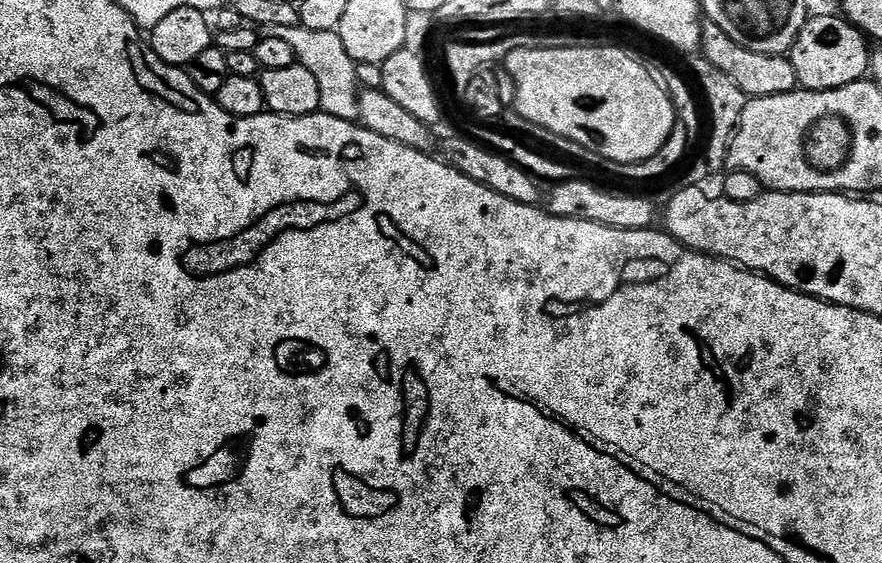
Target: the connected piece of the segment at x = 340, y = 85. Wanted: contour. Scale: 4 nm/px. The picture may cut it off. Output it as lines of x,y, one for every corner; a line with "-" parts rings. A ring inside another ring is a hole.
299,24
294,26
274,26
270,30
274,38
282,38
282,42
290,45
294,50
297,61
310,74
314,74
318,81
318,94
320,95
320,111
330,114
334,118
342,118
353,122
360,119
360,79
356,76
356,61
346,54
346,46
342,46
339,31
306,30

